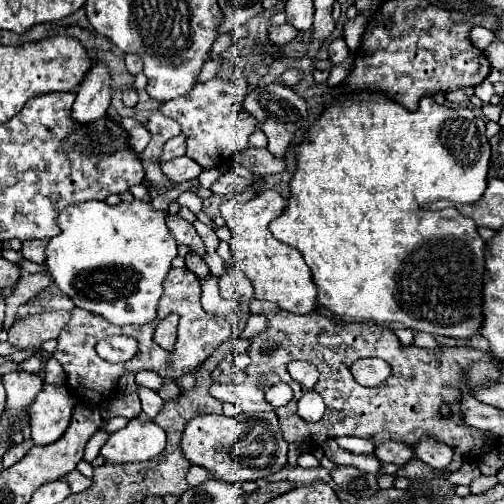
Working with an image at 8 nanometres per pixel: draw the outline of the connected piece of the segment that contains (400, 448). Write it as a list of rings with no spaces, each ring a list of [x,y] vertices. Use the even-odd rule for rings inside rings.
[[[382,443],[380,447],[376,447],[376,457],[382,463],[394,463],[398,467],[404,467],[416,455],[410,447],[404,447],[404,443]]]

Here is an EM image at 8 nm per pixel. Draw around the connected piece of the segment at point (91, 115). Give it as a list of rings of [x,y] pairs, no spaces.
[[[98,63],[76,91],[76,101],[70,111],[72,121],[76,125],[88,125],[104,117],[106,109],[110,107],[110,93],[108,69]]]

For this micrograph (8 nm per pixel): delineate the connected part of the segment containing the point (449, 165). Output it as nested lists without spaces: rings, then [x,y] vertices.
[[[356,91],[342,93],[336,97],[322,115],[310,125],[308,133],[296,145],[296,171],[290,181],[290,199],[288,207],[280,217],[270,223],[270,231],[278,241],[296,247],[302,257],[306,257],[306,265],[312,271],[312,281],[318,289],[318,303],[324,305],[334,315],[350,317],[352,321],[372,319],[376,323],[400,323],[412,331],[424,331],[432,335],[446,335],[458,339],[470,339],[478,333],[482,323],[482,273],[484,273],[484,239],[478,235],[476,225],[460,215],[454,207],[442,211],[430,211],[424,207],[438,199],[446,199],[454,203],[472,204],[486,191],[486,175],[490,161],[490,143],[484,133],[484,119],[474,113],[462,111],[462,107],[446,107],[438,105],[432,97],[422,97],[416,111],[408,111],[400,103],[392,101],[384,93],[376,91]]]

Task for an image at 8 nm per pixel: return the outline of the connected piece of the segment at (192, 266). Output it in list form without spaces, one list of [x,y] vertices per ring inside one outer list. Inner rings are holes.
[[[190,251],[190,253],[186,255],[186,267],[188,267],[192,273],[196,273],[200,279],[206,279],[206,277],[210,275],[210,269],[208,269],[206,261],[200,259],[198,253],[192,253],[192,251]]]

